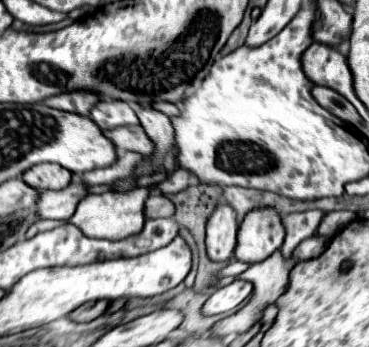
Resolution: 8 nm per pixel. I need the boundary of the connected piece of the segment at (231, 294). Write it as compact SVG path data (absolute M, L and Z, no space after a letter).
M232 281L230 285L218 289L208 297L208 301L202 307L204 315L224 315L234 311L242 301L246 301L252 293L252 283L248 281Z

